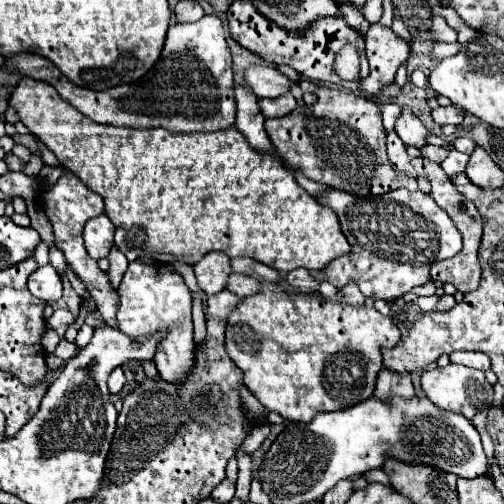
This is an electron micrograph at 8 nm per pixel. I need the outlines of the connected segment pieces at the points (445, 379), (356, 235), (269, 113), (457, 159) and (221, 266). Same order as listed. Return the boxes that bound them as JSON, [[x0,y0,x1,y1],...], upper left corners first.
[[420,362,492,420],[314,188,462,300],[260,94,296,118],[442,150,468,176],[194,252,232,294]]

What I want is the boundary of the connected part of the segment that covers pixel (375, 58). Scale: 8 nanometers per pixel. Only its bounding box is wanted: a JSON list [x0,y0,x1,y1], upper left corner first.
[360,24,410,96]

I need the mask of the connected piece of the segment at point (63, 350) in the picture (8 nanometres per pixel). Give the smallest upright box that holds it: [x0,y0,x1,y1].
[53,339,79,361]

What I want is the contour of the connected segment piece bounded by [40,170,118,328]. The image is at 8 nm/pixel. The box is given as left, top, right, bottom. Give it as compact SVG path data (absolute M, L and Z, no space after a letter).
M64 170L64 174L60 176L60 180L44 190L42 194L42 208L48 216L48 220L52 222L54 226L54 236L56 236L56 246L58 250L64 252L68 264L72 266L72 270L78 274L78 278L84 282L86 290L90 292L90 296L94 298L96 306L98 306L98 312L102 314L104 322L112 328L118 328L118 320L116 320L116 312L118 312L118 292L112 288L110 280L108 280L108 274L104 274L96 260L92 260L84 248L84 240L82 240L82 230L84 230L84 224L90 220L90 218L96 218L98 214L104 212L104 202L102 202L102 196L90 192L78 178L72 176L72 172Z

